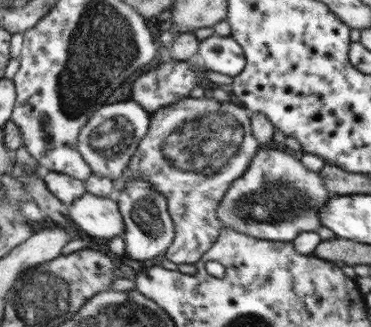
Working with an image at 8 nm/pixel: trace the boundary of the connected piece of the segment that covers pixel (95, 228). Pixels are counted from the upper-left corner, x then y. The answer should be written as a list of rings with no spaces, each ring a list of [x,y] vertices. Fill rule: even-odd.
[[[88,192],[83,198],[70,205],[71,215],[74,221],[80,224],[82,230],[89,234],[89,237],[98,237],[104,242],[125,233],[125,221],[120,213],[119,204],[115,197],[97,196]]]

